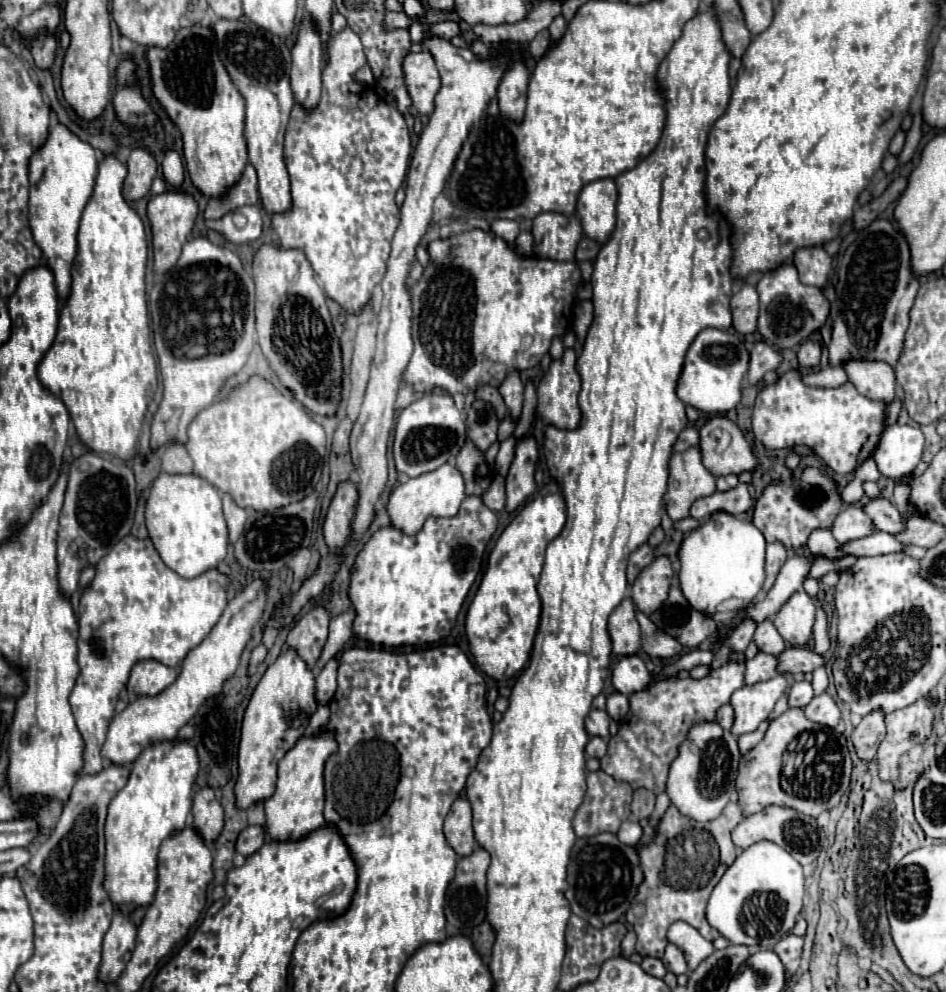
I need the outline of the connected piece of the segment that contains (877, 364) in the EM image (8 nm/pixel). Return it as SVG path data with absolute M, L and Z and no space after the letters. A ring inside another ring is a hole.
M848 359L842 363L842 369L848 375L848 381L868 399L892 401L894 399L894 369L884 361L862 361Z

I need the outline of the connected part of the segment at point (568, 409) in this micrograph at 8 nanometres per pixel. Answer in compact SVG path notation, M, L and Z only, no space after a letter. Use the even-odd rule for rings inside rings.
M566 349L564 355L550 363L548 371L538 383L538 415L546 425L554 425L558 429L576 429L580 423L578 409L578 393L580 393L580 375L576 373L576 353L574 349Z

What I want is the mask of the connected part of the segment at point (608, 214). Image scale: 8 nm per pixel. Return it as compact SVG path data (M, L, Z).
M598 179L588 183L576 205L576 215L580 219L586 237L604 245L616 225L616 185L614 179Z

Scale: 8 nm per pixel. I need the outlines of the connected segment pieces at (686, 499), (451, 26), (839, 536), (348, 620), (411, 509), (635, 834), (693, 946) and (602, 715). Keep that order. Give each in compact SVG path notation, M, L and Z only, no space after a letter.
M698 447L672 453L668 463L668 491L664 493L664 505L672 521L688 517L692 503L714 491L716 479L702 465Z
M442 21L442 23L434 23L430 25L430 33L434 33L434 37L442 37L442 39L452 39L454 35L460 33L460 25L454 21Z
M848 505L846 509L842 509L838 513L838 517L834 519L830 531L832 531L832 535L834 535L836 541L848 543L848 541L854 541L854 539L870 535L874 531L874 525L864 515L864 511L860 507Z
M348 609L346 613L340 613L340 615L336 615L336 617L330 619L328 641L326 641L320 659L318 659L313 669L314 675L317 675L322 670L328 659L336 657L344 649L346 641L352 637L352 621L354 621L354 617L356 617L356 611Z
M450 463L438 467L432 473L424 473L420 477L408 479L406 483L400 483L386 505L386 511L390 515L390 523L392 527L400 529L406 535L414 535L422 529L424 521L428 517L454 517L458 513L458 507L464 499L464 479L458 473L458 469Z
M624 821L620 825L620 831L618 831L618 839L624 843L624 845L636 845L642 837L642 827L640 823L636 821Z
M684 921L672 923L672 927L668 929L668 941L684 953L690 973L700 965L700 961L704 961L714 951L714 945Z
M592 709L584 721L584 727L588 731L590 737L598 735L602 739L608 739L608 723L610 723L610 717L606 711L600 711L600 709Z

